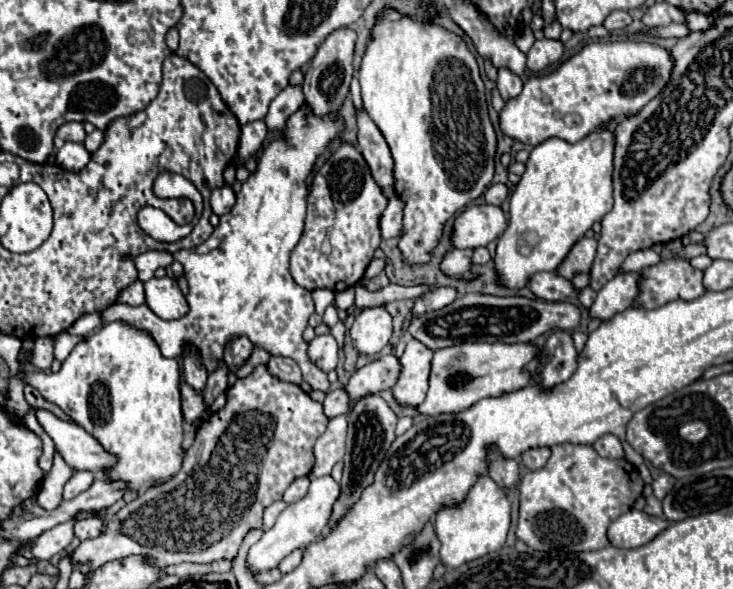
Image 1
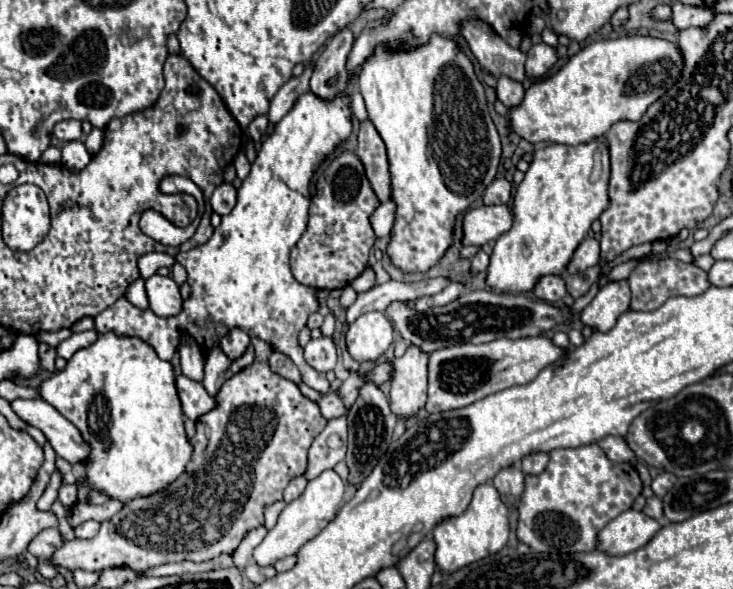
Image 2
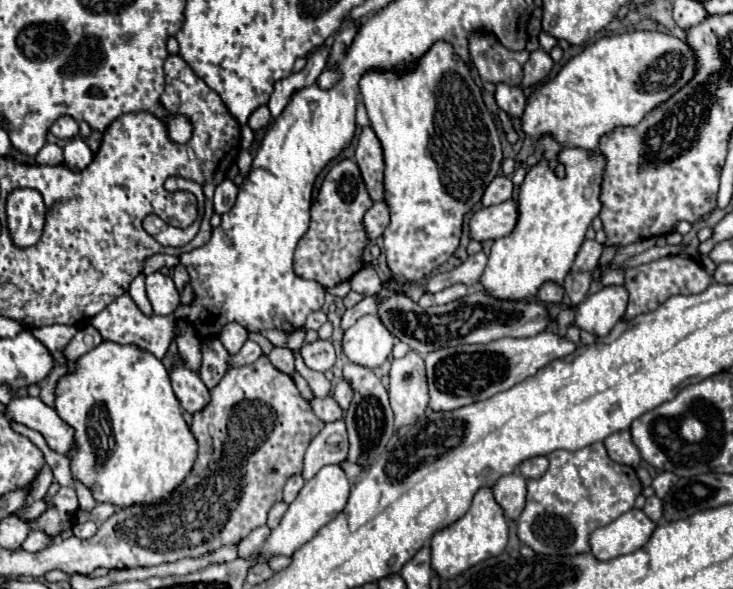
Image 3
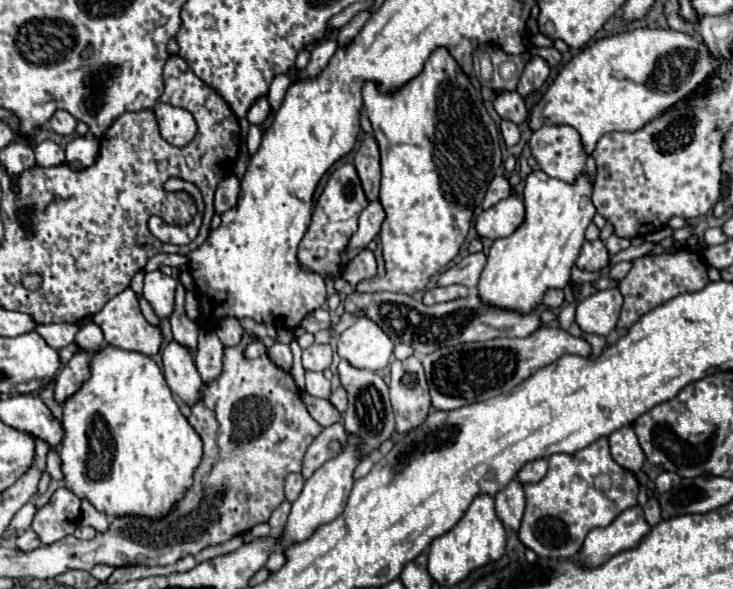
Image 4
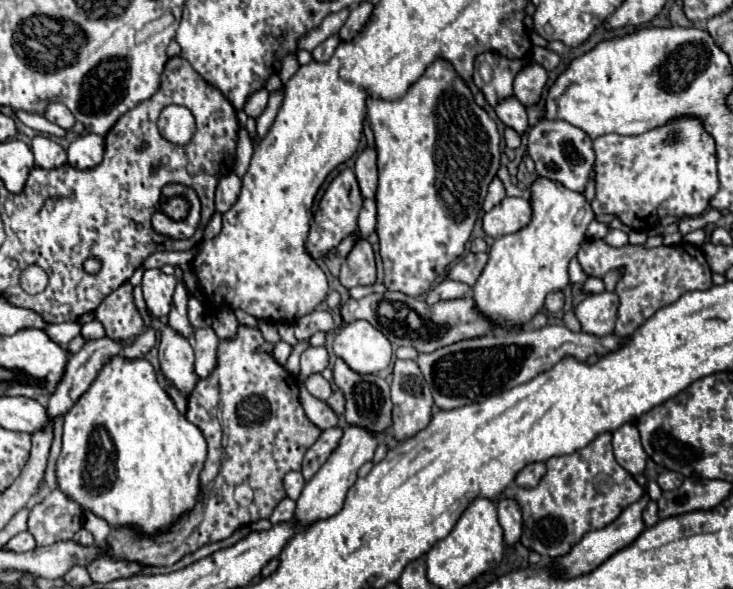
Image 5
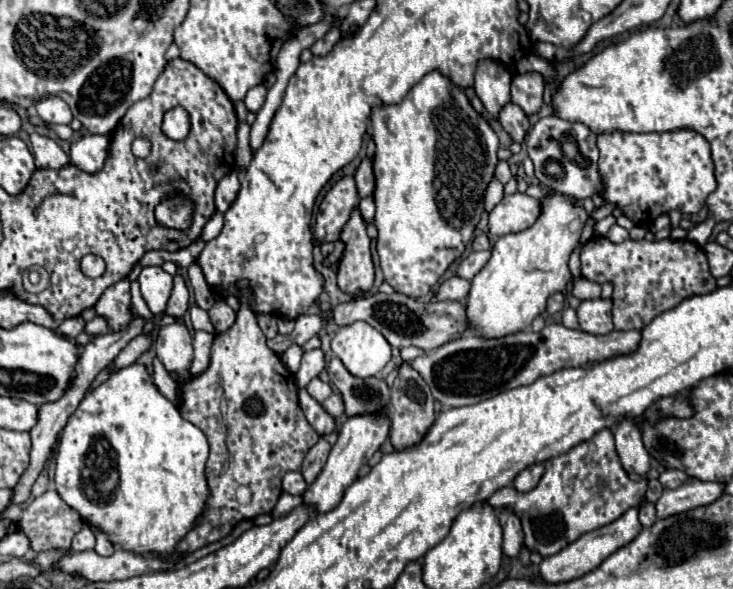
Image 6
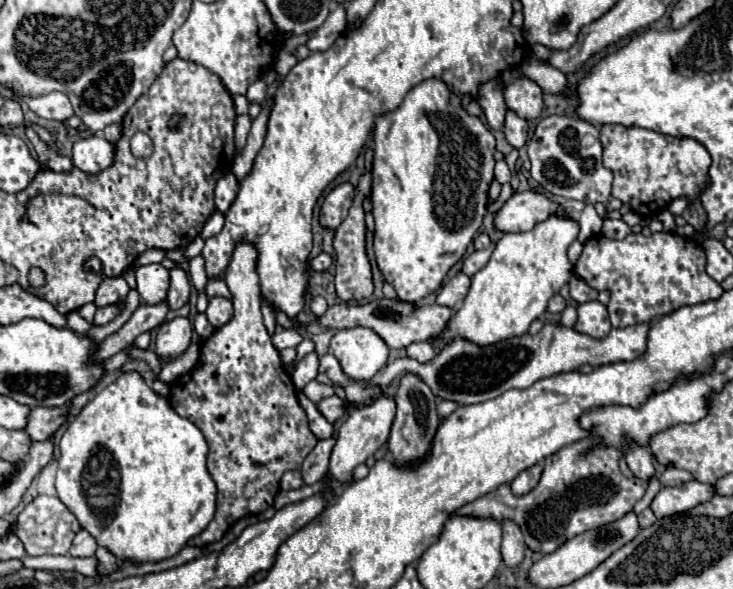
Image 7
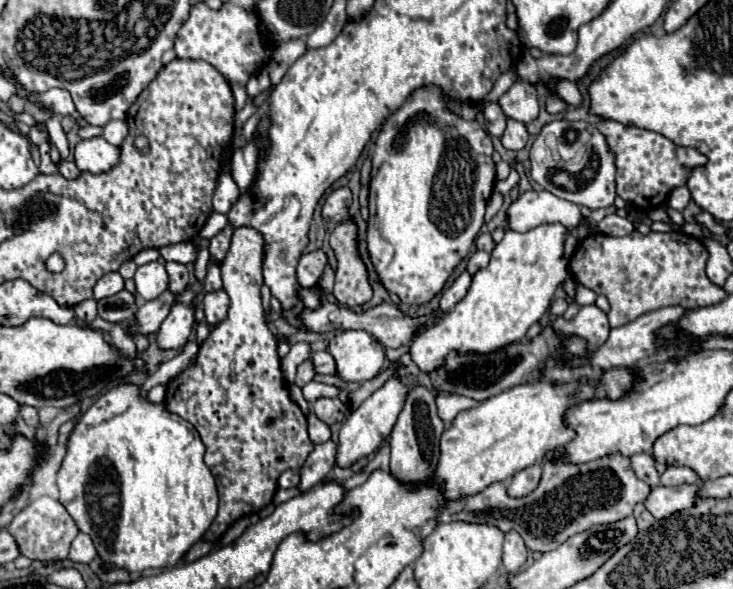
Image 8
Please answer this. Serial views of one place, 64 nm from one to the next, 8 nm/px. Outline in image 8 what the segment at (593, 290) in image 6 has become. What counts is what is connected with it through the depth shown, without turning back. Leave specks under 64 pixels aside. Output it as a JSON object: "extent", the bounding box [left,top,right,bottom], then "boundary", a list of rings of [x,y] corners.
{"extent":[576,282,596,306],"boundary":[[[576,282],[576,304],[584,306],[584,304],[592,304],[594,300],[596,300],[596,294],[590,288]]]}

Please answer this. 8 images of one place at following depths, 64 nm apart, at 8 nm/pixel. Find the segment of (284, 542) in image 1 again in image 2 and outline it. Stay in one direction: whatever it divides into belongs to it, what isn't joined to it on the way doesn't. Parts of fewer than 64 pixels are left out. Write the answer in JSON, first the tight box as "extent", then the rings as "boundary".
{"extent":[252,470,346,566],"boundary":[[[334,470],[322,472],[318,478],[310,480],[308,486],[306,486],[306,490],[304,490],[304,494],[302,494],[300,498],[296,498],[294,502],[290,502],[290,504],[282,510],[282,514],[280,514],[276,526],[274,526],[274,528],[266,534],[266,538],[254,548],[252,556],[254,556],[256,564],[258,564],[258,566],[274,566],[276,560],[296,554],[308,540],[312,540],[314,536],[318,536],[320,530],[322,530],[328,522],[334,520],[334,516],[336,516],[336,512],[338,512],[338,506],[340,506],[342,500],[344,500],[344,492],[346,492],[344,482],[340,480],[340,476],[338,476]]]}

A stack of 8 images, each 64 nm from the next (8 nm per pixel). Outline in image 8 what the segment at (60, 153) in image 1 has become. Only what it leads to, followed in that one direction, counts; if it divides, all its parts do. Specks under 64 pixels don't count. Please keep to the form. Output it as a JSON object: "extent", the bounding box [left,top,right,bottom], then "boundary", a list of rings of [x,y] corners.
{"extent":[74,136,120,174],"boundary":[[[96,136],[90,140],[80,140],[74,148],[74,158],[78,170],[100,174],[116,166],[116,160],[120,158],[120,148],[108,144],[102,136]]]}

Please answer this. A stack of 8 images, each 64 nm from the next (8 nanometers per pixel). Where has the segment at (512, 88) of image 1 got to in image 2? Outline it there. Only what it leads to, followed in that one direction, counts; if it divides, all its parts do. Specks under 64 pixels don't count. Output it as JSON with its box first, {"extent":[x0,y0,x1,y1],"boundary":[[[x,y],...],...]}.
{"extent":[496,76,524,106],"boundary":[[[500,76],[498,78],[498,86],[496,86],[496,94],[502,100],[504,106],[516,106],[520,104],[520,100],[524,98],[524,88],[520,82],[508,78],[508,76]]]}

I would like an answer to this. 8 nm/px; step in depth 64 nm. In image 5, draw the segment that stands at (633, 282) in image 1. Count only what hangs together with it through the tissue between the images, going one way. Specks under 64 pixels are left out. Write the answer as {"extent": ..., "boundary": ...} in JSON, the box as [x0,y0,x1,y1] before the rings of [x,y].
{"extent":[574,292,618,336],"boundary":[[[600,292],[590,294],[586,300],[582,300],[574,314],[580,320],[582,332],[594,334],[594,336],[606,336],[614,332],[614,322],[618,318],[618,296],[616,292]]]}

